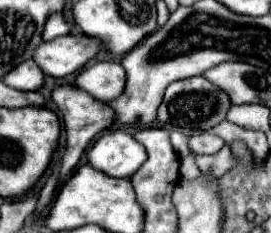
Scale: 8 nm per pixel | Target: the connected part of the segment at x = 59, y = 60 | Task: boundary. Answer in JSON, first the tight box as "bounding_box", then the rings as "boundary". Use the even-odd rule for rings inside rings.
{"bounding_box":[32,35,100,77],"boundary":[[[66,35],[66,37],[54,39],[54,41],[42,41],[36,47],[32,59],[42,69],[44,75],[50,75],[50,77],[68,77],[68,75],[76,73],[80,67],[84,67],[86,61],[90,61],[98,53],[98,49],[100,49],[100,43],[94,41],[92,37],[86,37],[86,35]]]}

